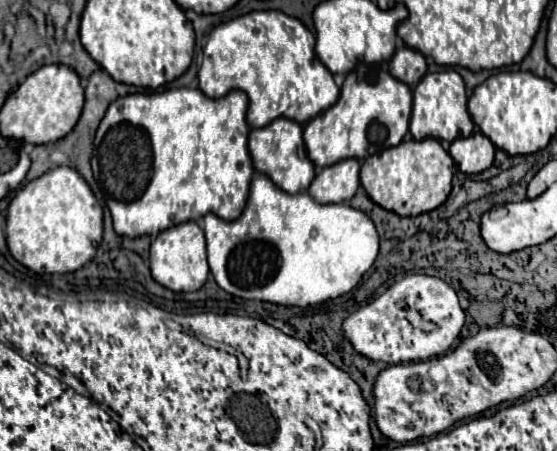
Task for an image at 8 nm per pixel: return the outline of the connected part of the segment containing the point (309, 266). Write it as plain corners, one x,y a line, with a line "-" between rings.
267,175
253,179
249,203
239,219
223,223
223,219
209,213
203,217
203,231
207,239
209,269
221,289
241,299
269,301
283,307
309,307
345,295
361,281
379,253
377,229
363,211
345,203
319,205
307,193
289,195

